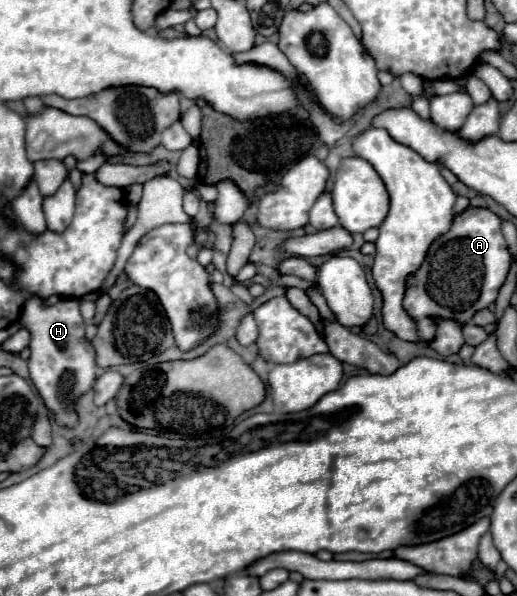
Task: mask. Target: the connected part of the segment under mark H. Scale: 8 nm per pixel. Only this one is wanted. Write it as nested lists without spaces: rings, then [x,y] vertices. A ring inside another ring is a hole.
[[[31,298],[23,306],[21,324],[31,332],[29,376],[39,390],[45,406],[53,412],[55,422],[65,428],[75,428],[79,422],[75,402],[89,392],[97,378],[95,348],[85,340],[85,320],[79,314],[79,300],[61,298],[57,304],[43,308],[39,298]]]

